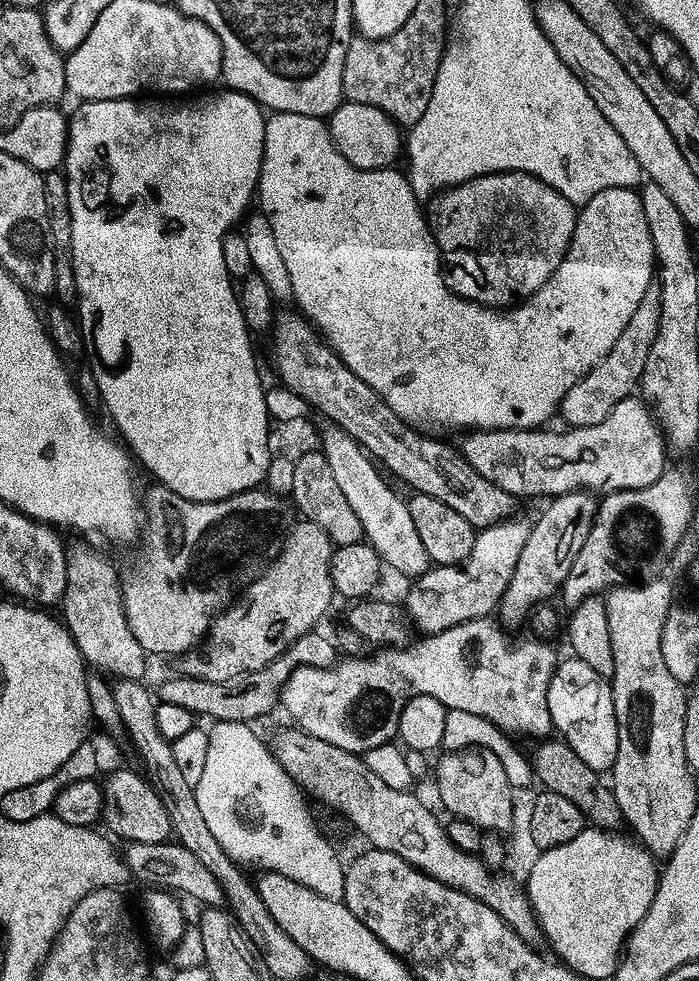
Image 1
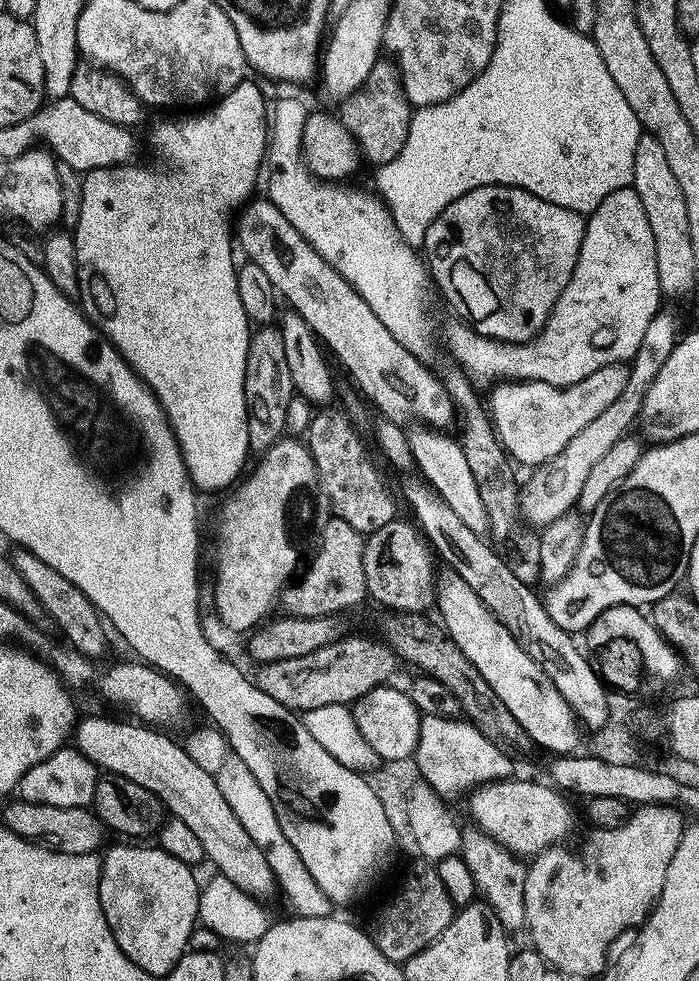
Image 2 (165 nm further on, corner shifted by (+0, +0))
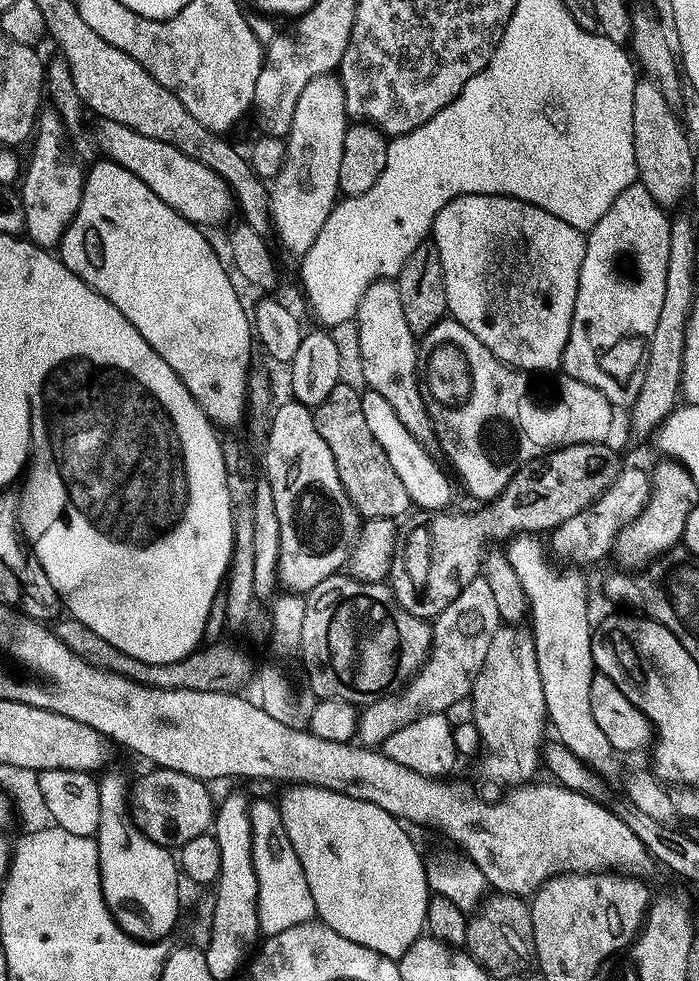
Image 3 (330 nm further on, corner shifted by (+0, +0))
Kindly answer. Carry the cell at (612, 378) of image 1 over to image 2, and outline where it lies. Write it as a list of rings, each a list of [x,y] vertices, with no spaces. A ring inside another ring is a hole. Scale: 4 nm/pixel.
[[[627,363],[607,364],[602,366],[602,370],[594,370],[590,378],[582,378],[582,382],[574,382],[565,388],[537,380],[505,380],[497,383],[488,400],[486,396],[486,408],[500,445],[517,465],[545,464],[564,449],[574,434],[579,434],[587,424],[594,422],[602,410],[614,406],[618,394],[622,394],[626,387],[628,370]]]

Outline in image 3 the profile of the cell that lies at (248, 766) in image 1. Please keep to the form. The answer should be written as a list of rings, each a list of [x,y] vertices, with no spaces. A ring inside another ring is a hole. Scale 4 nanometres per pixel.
[[[253,799],[248,812],[252,827],[253,868],[257,876],[257,916],[261,933],[270,937],[282,934],[282,930],[290,930],[290,926],[309,923],[316,916],[316,907],[302,862],[298,862],[298,854],[294,854],[286,826],[282,826],[279,807],[273,801],[271,804],[268,800]]]

